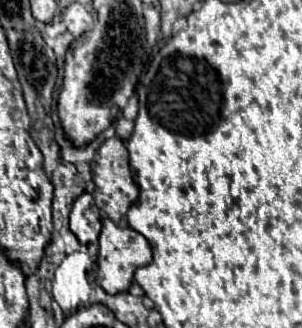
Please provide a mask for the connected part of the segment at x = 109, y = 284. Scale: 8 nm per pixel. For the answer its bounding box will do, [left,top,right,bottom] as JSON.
[97,218,153,294]

